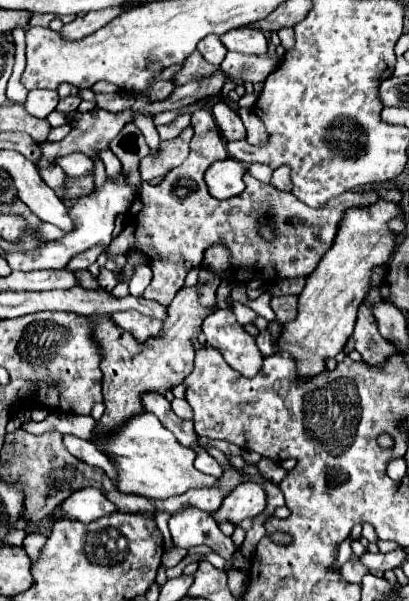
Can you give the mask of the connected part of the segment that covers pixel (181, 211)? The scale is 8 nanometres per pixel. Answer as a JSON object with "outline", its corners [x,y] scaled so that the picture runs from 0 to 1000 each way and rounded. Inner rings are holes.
{"outline":[[[479,183],[469,190],[469,216],[474,230],[465,236],[465,256],[455,270],[416,283],[381,309],[367,303],[347,306],[342,323],[313,353],[313,376],[264,409],[264,423],[274,426],[308,423],[313,416],[347,416],[367,426],[377,463],[421,463],[421,483],[391,483],[391,489],[352,489],[352,496],[386,499],[401,509],[421,502],[460,449],[494,436],[499,416],[528,403],[562,413],[582,456],[606,446],[621,456],[675,456],[685,463],[758,459],[787,433],[787,423],[797,423],[797,416],[812,409],[836,366],[836,353],[851,343],[870,343],[880,336],[905,339],[905,333],[919,329],[914,319],[846,319],[797,336],[797,343],[768,349],[729,336],[729,329],[719,329],[709,318],[680,318],[670,309],[645,306],[599,288],[592,326],[548,333],[538,339],[509,323],[499,286],[518,270],[553,266],[562,256],[509,183]],[[645,356],[660,356],[655,363],[665,363],[665,373],[680,379],[680,396],[670,403],[641,399],[626,386],[626,369]]]}

